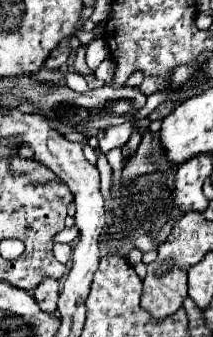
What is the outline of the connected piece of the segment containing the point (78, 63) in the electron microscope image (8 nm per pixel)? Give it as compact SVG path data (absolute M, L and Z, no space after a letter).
M79 45L77 53L75 53L75 57L73 57L73 69L75 69L77 73L81 73L81 75L93 73L93 71L85 65L85 51L87 51L87 45Z

